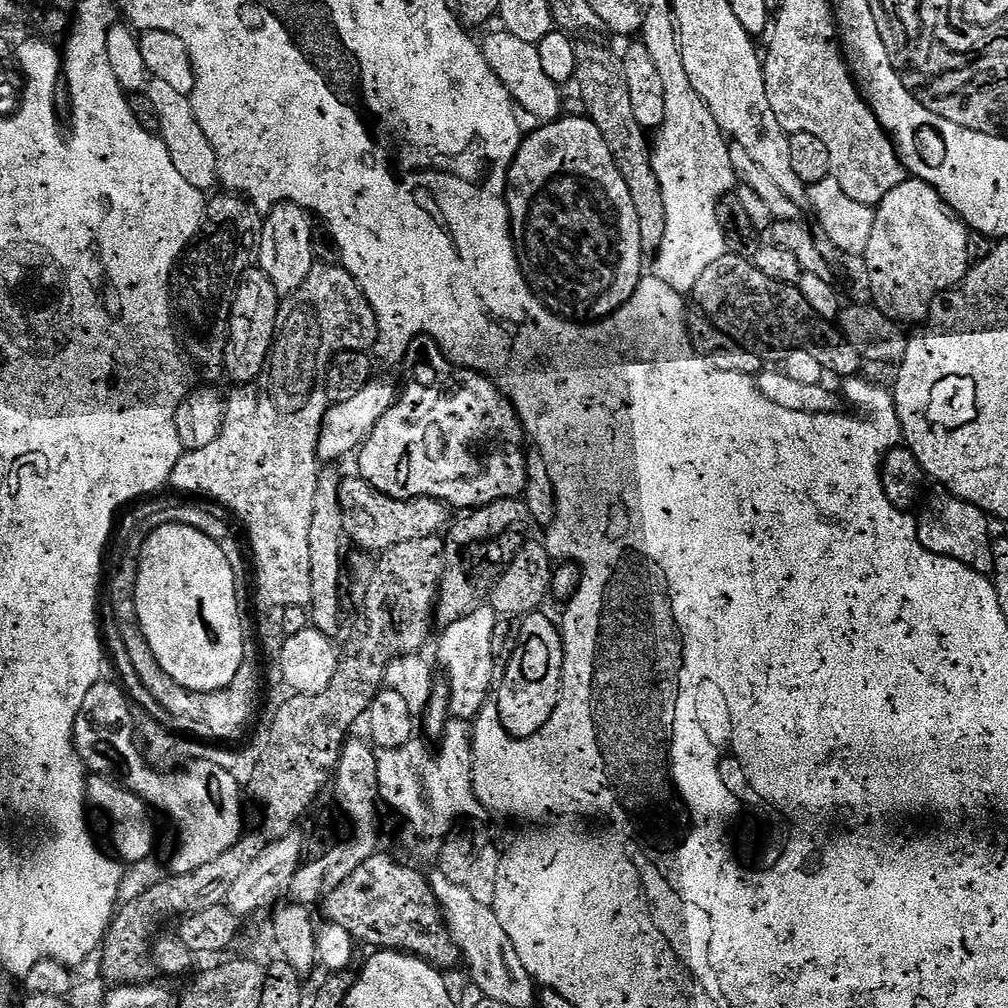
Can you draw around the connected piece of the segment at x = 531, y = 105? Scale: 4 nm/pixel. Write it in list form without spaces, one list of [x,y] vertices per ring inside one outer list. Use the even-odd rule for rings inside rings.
[[[498,30],[482,40],[482,47],[486,62],[492,67],[494,74],[498,74],[498,78],[506,86],[508,93],[523,111],[525,108],[530,115],[537,116],[537,121],[540,122],[561,119],[565,111],[563,110],[564,96],[560,93],[563,91],[561,85],[556,84],[543,72],[542,59],[539,57],[537,45],[522,42],[508,31]]]

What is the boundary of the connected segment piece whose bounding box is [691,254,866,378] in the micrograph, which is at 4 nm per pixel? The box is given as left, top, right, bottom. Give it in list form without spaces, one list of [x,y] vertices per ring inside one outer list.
[[[729,254],[706,266],[691,295],[700,303],[699,311],[718,326],[722,334],[734,338],[738,346],[761,358],[780,358],[786,352],[805,348],[822,362],[825,373],[832,375],[833,372],[839,378],[855,377],[859,373],[856,371],[865,367],[866,361],[860,352],[850,346],[833,321],[824,320],[816,313],[797,285],[774,282],[774,278],[762,274],[755,262],[743,254]]]

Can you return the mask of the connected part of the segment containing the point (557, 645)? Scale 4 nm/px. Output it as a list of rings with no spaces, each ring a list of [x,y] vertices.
[[[537,610],[523,617],[520,628],[520,641],[508,660],[508,669],[504,672],[504,681],[499,681],[500,697],[495,697],[494,703],[500,710],[500,720],[504,723],[504,729],[517,738],[532,736],[540,732],[542,726],[554,714],[554,710],[560,701],[560,683],[564,677],[564,637],[561,629],[548,616],[543,616],[543,611]]]

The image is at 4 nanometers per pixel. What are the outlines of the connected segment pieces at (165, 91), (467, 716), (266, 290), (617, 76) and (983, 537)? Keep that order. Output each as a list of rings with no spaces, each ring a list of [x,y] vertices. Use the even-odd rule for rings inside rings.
[[[149,79],[147,94],[149,102],[156,107],[156,112],[160,115],[158,135],[170,150],[170,158],[178,169],[178,174],[182,174],[182,178],[186,178],[186,182],[190,182],[190,186],[194,186],[198,191],[211,193],[211,188],[220,184],[216,151],[214,146],[210,146],[210,138],[202,134],[202,126],[198,126],[198,118],[194,118],[191,99],[178,94],[178,90],[173,90],[167,82],[154,79]]]
[[[490,604],[474,610],[467,618],[451,623],[441,631],[438,644],[437,663],[448,670],[449,696],[451,706],[449,713],[459,720],[470,722],[479,716],[481,710],[491,697],[494,688],[494,634],[498,617]]]
[[[249,270],[240,281],[240,289],[236,291],[236,301],[232,307],[232,324],[228,328],[228,343],[224,346],[223,362],[223,367],[228,368],[229,378],[237,380],[237,385],[251,384],[267,364],[272,339],[276,336],[281,303],[274,282],[265,272]]]
[[[584,48],[577,51],[575,86],[580,87],[580,96],[588,107],[587,119],[602,130],[602,138],[614,154],[614,162],[630,186],[642,226],[642,242],[645,253],[654,254],[666,238],[666,202],[662,202],[662,186],[658,186],[658,174],[654,174],[650,140],[646,129],[634,118],[634,106],[630,106],[630,86],[626,86],[624,62],[608,48]]]
[[[935,489],[924,510],[917,515],[916,533],[924,549],[939,556],[954,558],[978,573],[990,576],[993,572],[993,537],[990,518],[972,503],[959,499],[947,489]]]

